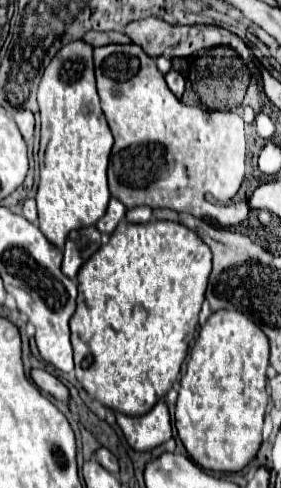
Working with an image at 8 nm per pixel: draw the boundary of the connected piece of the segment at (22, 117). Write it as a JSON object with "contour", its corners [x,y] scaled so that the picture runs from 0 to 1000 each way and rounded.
{"contour":[[[78,225],[57,234],[57,254],[85,279],[93,291],[107,291],[121,283],[121,234],[107,225]]]}

